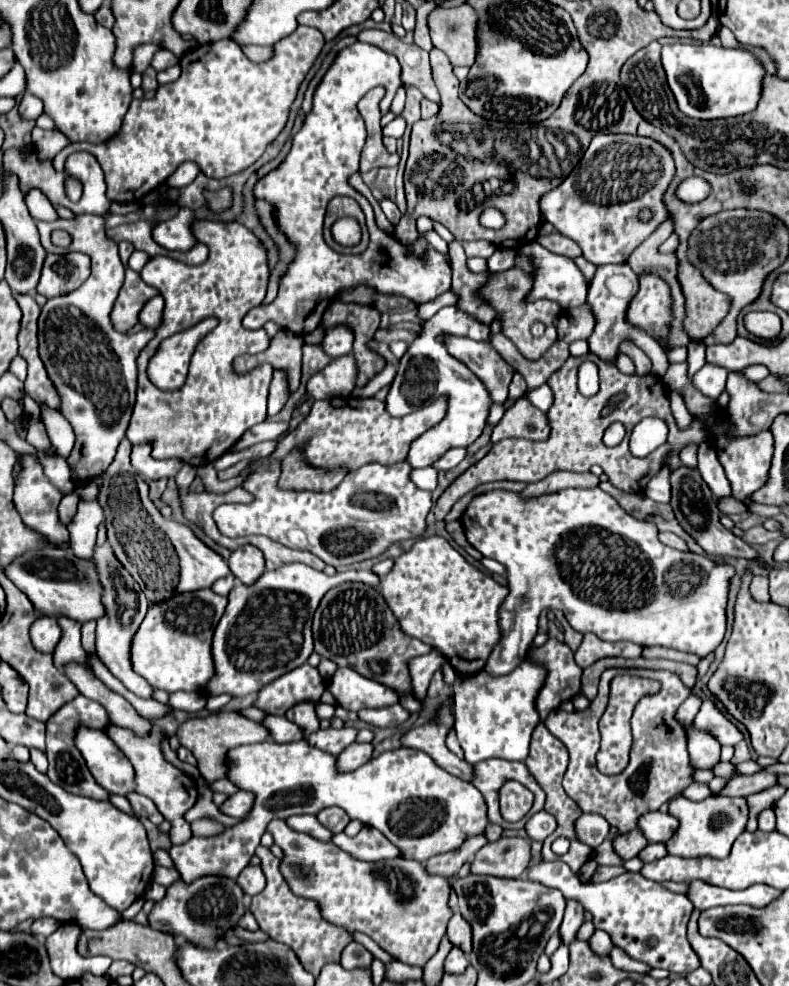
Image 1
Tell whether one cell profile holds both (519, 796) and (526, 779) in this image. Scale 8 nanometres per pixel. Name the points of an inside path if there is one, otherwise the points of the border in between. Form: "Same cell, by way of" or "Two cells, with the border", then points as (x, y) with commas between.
Two cells, with the border (505, 820), (511, 823), (521, 820), (525, 813), (530, 811), (534, 795), (517, 780), (504, 782), (499, 791)

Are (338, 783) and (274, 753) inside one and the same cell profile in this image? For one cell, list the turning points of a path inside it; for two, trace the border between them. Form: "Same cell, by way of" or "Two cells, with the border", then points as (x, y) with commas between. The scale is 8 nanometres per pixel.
Same cell, by way of (275, 763)

